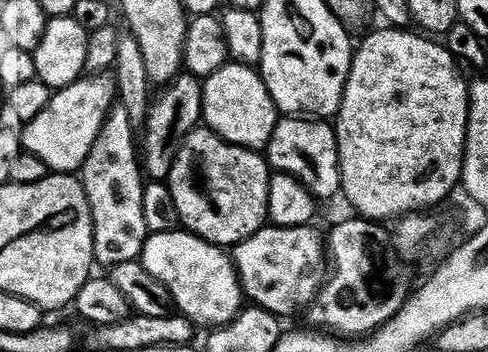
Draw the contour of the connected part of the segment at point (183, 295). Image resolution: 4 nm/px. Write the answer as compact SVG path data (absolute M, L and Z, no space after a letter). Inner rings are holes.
M176 228L171 233L150 233L146 239L146 246L142 248L140 260L148 275L152 275L160 283L164 283L164 287L168 287L177 312L193 321L195 326L229 325L238 318L244 308L242 280L238 277L238 268L234 266L231 254L223 246L208 243L204 238L197 237L195 233L183 231L181 228Z

